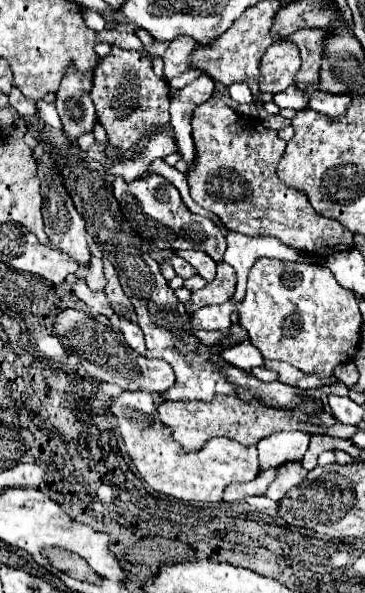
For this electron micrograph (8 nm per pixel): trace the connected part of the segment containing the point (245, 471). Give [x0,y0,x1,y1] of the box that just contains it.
[110,391,260,503]

